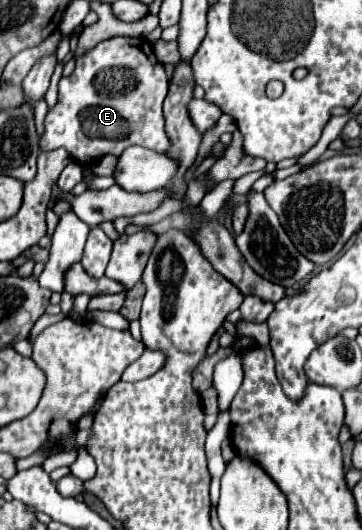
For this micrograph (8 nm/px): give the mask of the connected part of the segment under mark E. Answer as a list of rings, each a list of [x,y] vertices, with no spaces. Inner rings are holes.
[[[126,36],[108,38],[82,58],[76,58],[76,70],[60,80],[58,102],[44,118],[40,150],[66,148],[80,164],[90,164],[106,154],[118,156],[132,144],[154,152],[166,152],[170,146],[162,118],[166,92],[168,78],[150,42],[146,44],[144,38]],[[98,72],[100,90],[96,82]]]

